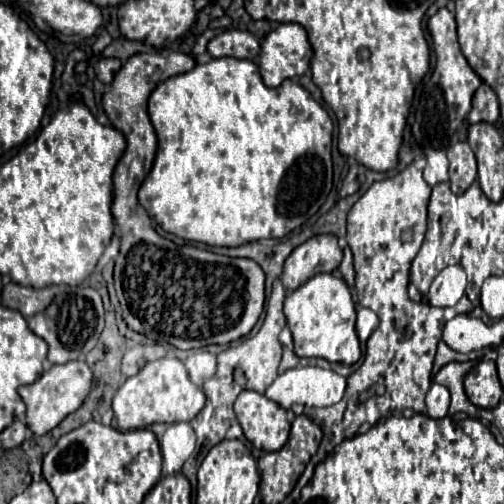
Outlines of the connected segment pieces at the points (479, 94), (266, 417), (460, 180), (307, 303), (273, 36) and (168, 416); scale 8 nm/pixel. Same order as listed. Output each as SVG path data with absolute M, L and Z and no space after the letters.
M481 83L481 87L473 95L473 107L471 107L469 115L467 115L467 121L469 123L479 123L479 121L495 123L497 119L499 119L497 95L491 91L491 87Z
M241 391L235 401L235 415L247 441L261 451L279 451L289 437L285 409L257 391Z
M459 141L449 147L449 181L451 191L461 195L477 177L477 163L469 143Z
M319 273L305 285L285 297L283 313L293 333L295 353L299 357L321 357L331 363L353 365L361 357L359 337L355 333L355 303L347 283L331 273Z
M281 23L261 41L259 73L267 87L279 87L283 79L301 77L309 69L311 45L297 23Z
M163 357L147 363L137 375L127 379L113 397L113 411L119 431L145 429L153 423L179 423L191 421L205 405L205 393L193 385L187 369L177 357Z

